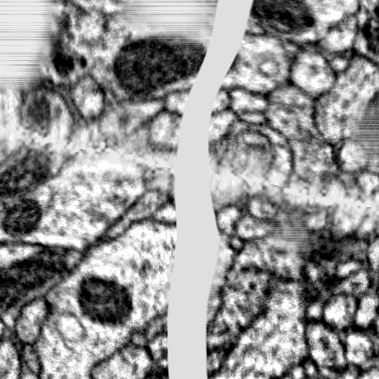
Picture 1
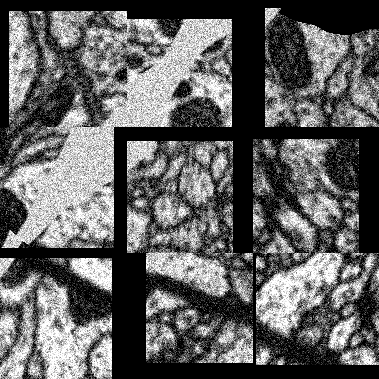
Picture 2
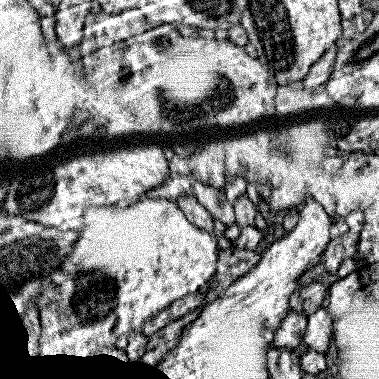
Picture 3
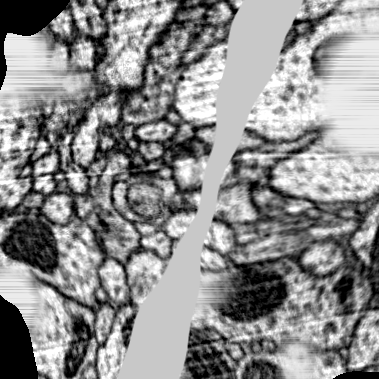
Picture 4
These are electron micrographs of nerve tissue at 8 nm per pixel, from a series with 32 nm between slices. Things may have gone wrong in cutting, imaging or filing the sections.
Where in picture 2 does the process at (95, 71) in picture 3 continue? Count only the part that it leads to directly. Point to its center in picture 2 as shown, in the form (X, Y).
(181, 108)

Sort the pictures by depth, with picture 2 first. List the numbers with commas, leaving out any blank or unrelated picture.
2, 3, 4, 1

